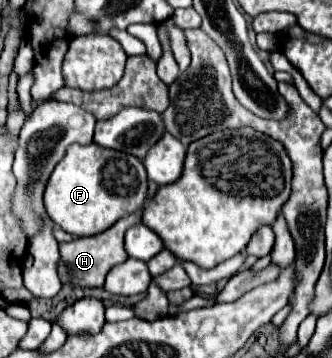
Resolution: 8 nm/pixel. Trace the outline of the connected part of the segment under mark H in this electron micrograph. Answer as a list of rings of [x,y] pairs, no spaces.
[[[144,208],[134,212],[134,216],[124,216],[122,220],[118,220],[118,224],[114,224],[114,228],[110,228],[106,232],[100,232],[98,236],[74,238],[72,242],[62,242],[60,244],[62,258],[60,258],[60,264],[58,264],[60,280],[64,284],[72,284],[72,286],[80,286],[80,288],[84,288],[84,286],[102,286],[110,268],[128,260],[128,254],[124,250],[124,234],[126,234],[128,228],[132,228],[134,224],[140,222],[142,212],[144,212]]]

